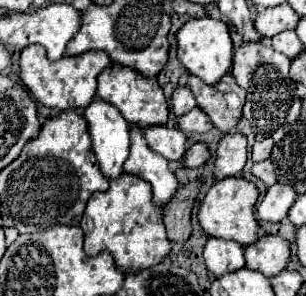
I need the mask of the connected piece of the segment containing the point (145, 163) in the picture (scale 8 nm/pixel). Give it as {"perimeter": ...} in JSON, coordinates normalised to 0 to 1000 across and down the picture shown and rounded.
{"perimeter":[[[428,422],[422,463],[428,463],[428,503],[408,544],[408,578],[487,611],[500,632],[500,672],[520,693],[539,693],[585,632],[572,591],[552,578],[546,537],[493,510],[480,476],[467,470],[467,436],[454,422]]]}

